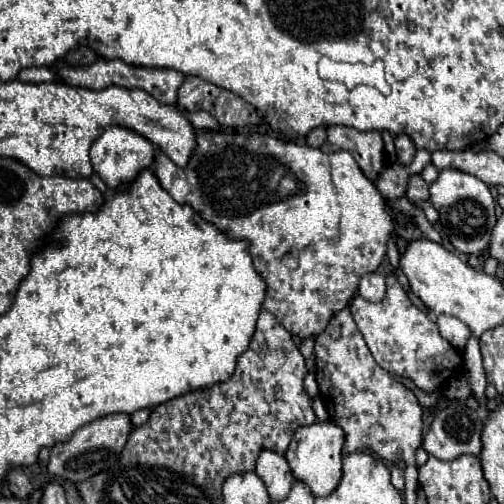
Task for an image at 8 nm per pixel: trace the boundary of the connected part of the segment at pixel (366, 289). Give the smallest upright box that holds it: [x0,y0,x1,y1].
[359,273,385,301]

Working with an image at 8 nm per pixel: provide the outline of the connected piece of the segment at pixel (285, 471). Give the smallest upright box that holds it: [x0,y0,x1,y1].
[255,451,293,501]

